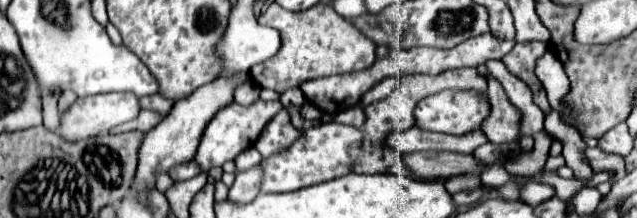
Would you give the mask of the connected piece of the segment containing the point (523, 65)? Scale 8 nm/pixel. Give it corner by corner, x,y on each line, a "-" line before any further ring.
533,41
533,43
517,43
505,57
503,57
503,63
507,65
507,69
523,79
531,91
533,91
533,99
535,103
543,109
543,113
549,113
549,103
545,99
545,89
541,85
541,81
535,77
533,69
535,69
535,61
547,51
547,43
539,43
539,41

